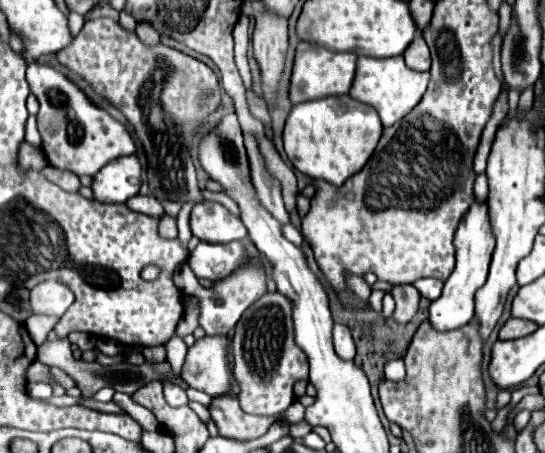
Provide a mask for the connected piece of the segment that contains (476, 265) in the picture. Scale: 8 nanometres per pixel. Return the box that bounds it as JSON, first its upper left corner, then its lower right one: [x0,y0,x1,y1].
[430,201,494,331]

